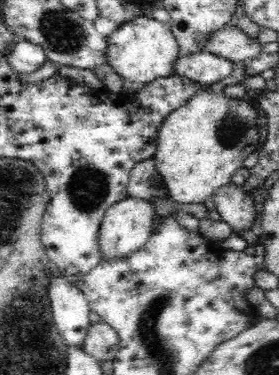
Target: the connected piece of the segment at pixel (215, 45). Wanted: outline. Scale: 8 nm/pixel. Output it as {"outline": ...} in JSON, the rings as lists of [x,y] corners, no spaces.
{"outline":[[[235,23],[213,32],[205,42],[203,51],[235,62],[248,62],[261,56],[263,43],[258,37],[249,37]]]}

